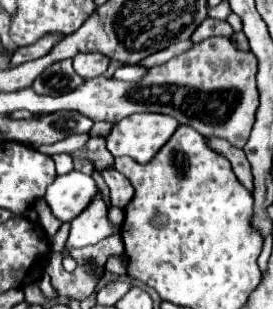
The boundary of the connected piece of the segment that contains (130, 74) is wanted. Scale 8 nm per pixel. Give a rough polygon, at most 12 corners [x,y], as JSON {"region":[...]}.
{"region":[[119,66],[115,70],[117,80],[127,82],[141,80],[147,68]]}

